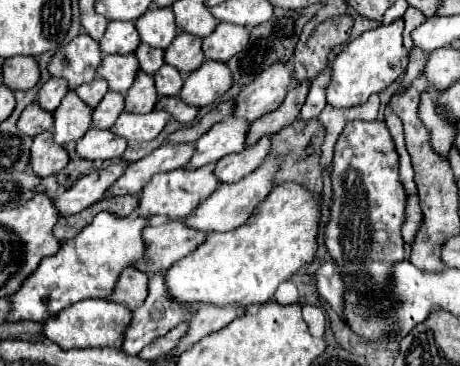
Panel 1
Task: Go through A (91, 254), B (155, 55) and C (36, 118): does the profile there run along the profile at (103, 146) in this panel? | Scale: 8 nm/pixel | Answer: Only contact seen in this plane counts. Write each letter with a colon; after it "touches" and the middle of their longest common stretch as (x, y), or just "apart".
A: apart
B: apart
C: apart

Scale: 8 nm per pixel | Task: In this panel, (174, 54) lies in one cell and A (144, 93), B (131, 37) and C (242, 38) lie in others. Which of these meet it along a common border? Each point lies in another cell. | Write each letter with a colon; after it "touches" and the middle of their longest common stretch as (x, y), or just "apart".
A: apart
B: apart
C: touches (202, 50)

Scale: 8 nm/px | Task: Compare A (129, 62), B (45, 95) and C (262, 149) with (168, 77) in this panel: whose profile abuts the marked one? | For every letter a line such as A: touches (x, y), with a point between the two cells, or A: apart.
A: apart
B: apart
C: apart

